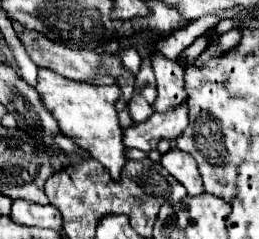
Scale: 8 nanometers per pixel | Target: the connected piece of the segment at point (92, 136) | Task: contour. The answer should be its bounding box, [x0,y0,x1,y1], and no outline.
[35,69,127,181]

